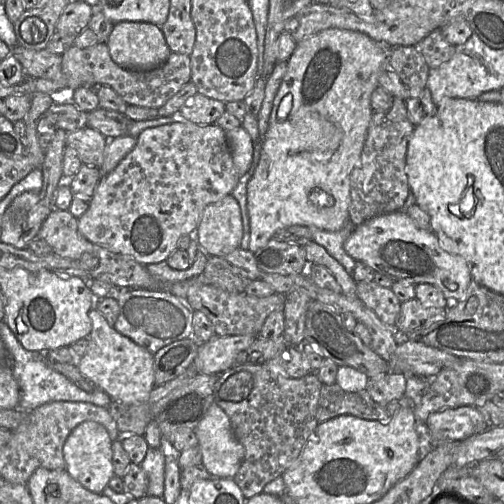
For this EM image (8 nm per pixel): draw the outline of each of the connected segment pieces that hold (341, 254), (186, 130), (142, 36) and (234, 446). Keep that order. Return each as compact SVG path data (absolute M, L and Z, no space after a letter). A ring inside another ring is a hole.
M348 221L342 229L333 232L320 230L316 227L309 228L312 232L312 241L324 247L352 275L356 261L346 253L344 243L351 234L354 225Z
M179 115L177 121L173 123L143 130L136 139L137 143L134 149L122 159L114 170L104 175L98 183L94 194L90 198L88 210L78 218L78 231L90 242L100 245L112 252L132 256L138 263L146 266L166 261L177 249L177 241L181 236L194 235L204 209L224 196L231 194L240 177L234 167L225 131L215 123L198 125Z
M121 21L114 24L107 45L114 62L135 71L150 71L169 57L169 48L160 27L142 21Z
M213 403L194 432L207 472L217 478L233 479L241 466L245 450L234 436L225 412Z

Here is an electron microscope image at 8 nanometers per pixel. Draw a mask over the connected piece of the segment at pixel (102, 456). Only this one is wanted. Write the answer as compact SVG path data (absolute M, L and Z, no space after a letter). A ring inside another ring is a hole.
M84 421L75 427L63 447L65 469L87 490L101 494L114 474L113 441L107 429L95 421Z

